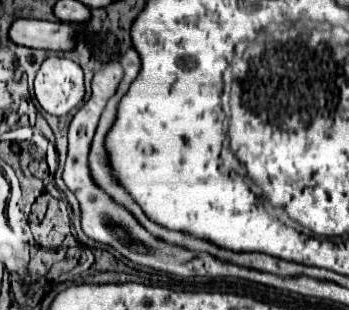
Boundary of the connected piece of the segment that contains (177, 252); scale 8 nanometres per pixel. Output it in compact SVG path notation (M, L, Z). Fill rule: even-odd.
M118 62L114 64L106 64L100 72L94 74L92 80L92 96L90 100L74 114L70 128L68 128L68 160L64 166L64 182L66 186L74 192L74 196L80 202L82 208L82 230L86 232L86 236L110 244L114 246L122 256L130 258L136 264L144 264L150 266L154 270L162 270L168 274L178 274L178 276L192 276L192 250L184 248L184 246L174 246L164 242L162 238L156 238L152 232L148 232L134 216L132 212L128 212L122 204L114 202L92 178L90 174L90 166L88 166L88 154L90 154L90 144L94 138L94 132L98 128L102 110L108 102L110 96L116 94L118 84L124 78L124 70Z

